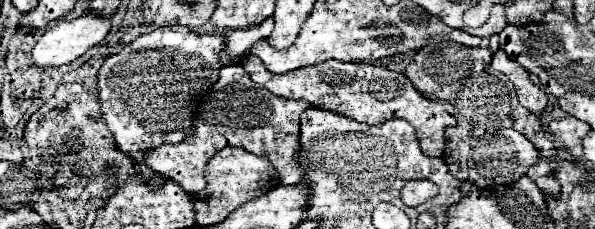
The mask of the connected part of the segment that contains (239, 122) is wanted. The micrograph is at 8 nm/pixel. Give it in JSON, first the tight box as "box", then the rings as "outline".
{"box":[143,65,311,193],"outline":[[[225,65],[215,89],[211,89],[211,93],[207,93],[199,103],[199,113],[195,113],[195,133],[189,133],[189,137],[179,145],[163,145],[153,149],[153,153],[145,153],[143,157],[153,171],[175,181],[177,185],[183,185],[187,193],[197,193],[205,187],[203,169],[207,161],[223,147],[233,145],[267,157],[279,171],[283,185],[297,185],[305,175],[299,165],[299,119],[309,107],[311,103],[307,101],[283,99],[259,87],[251,81],[241,65]]]}

